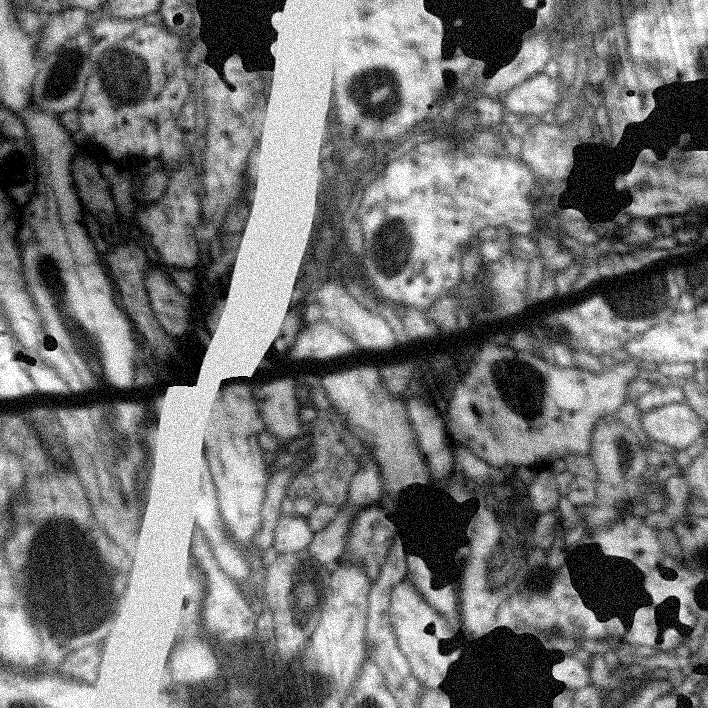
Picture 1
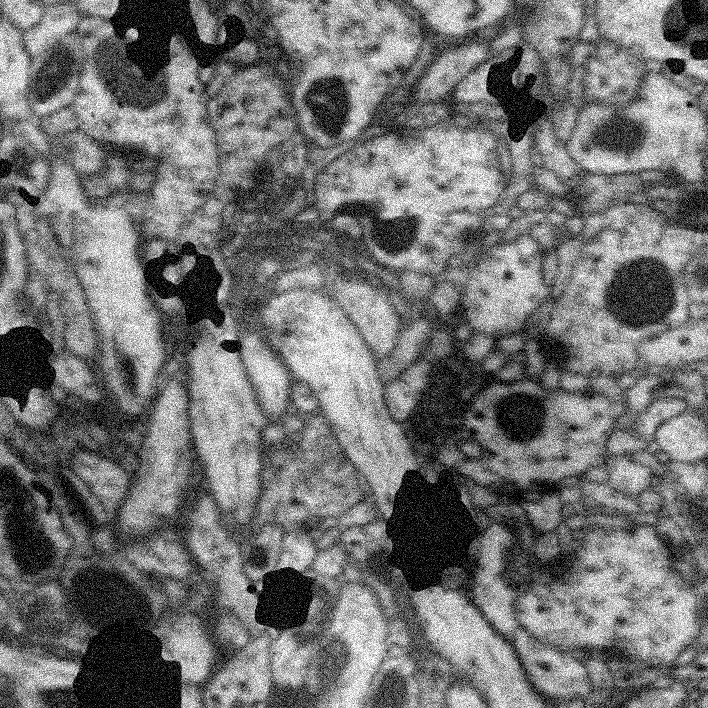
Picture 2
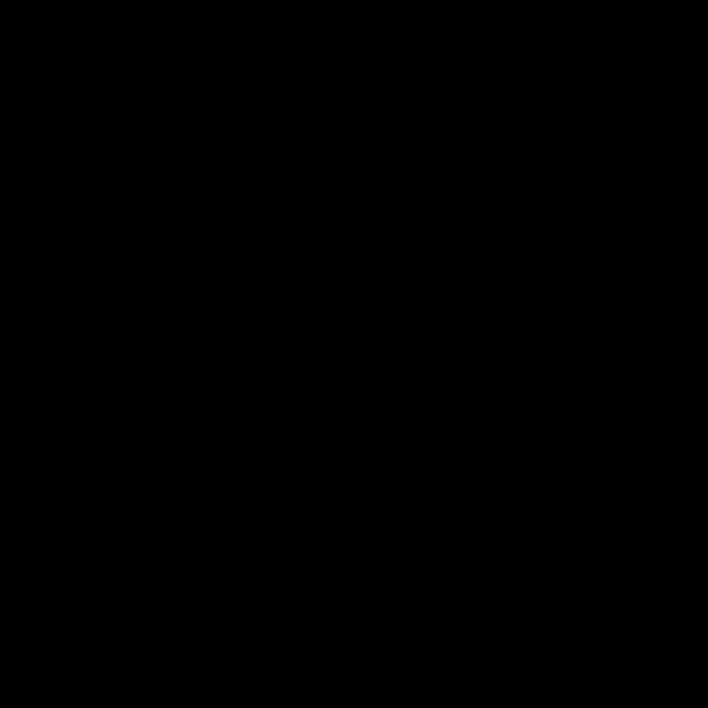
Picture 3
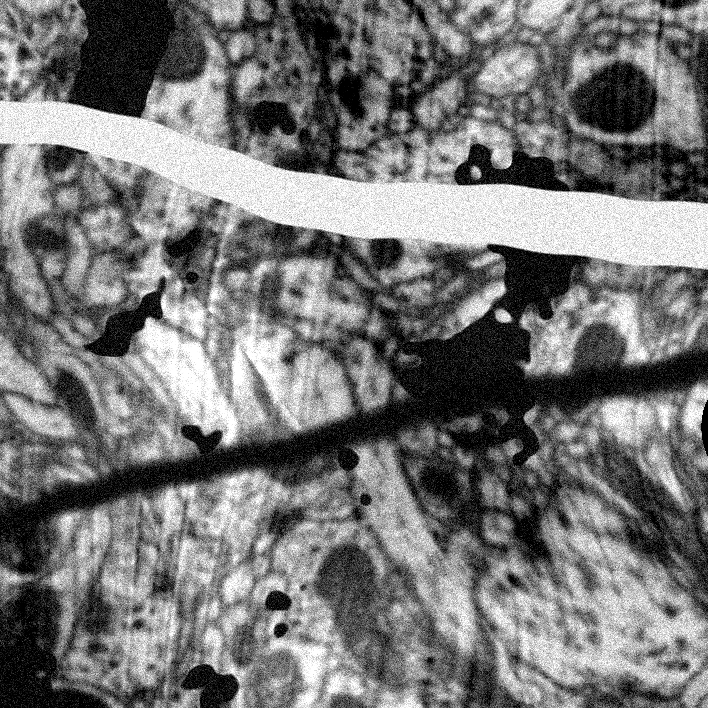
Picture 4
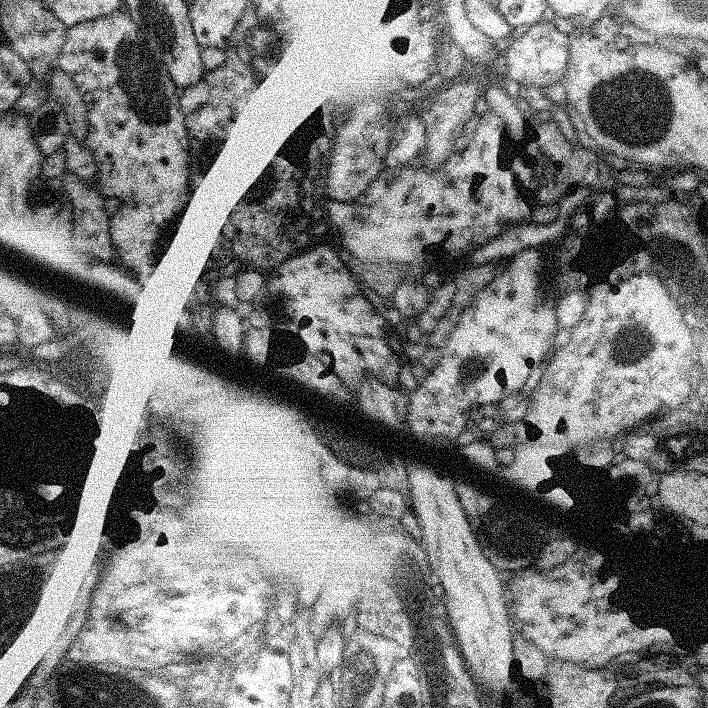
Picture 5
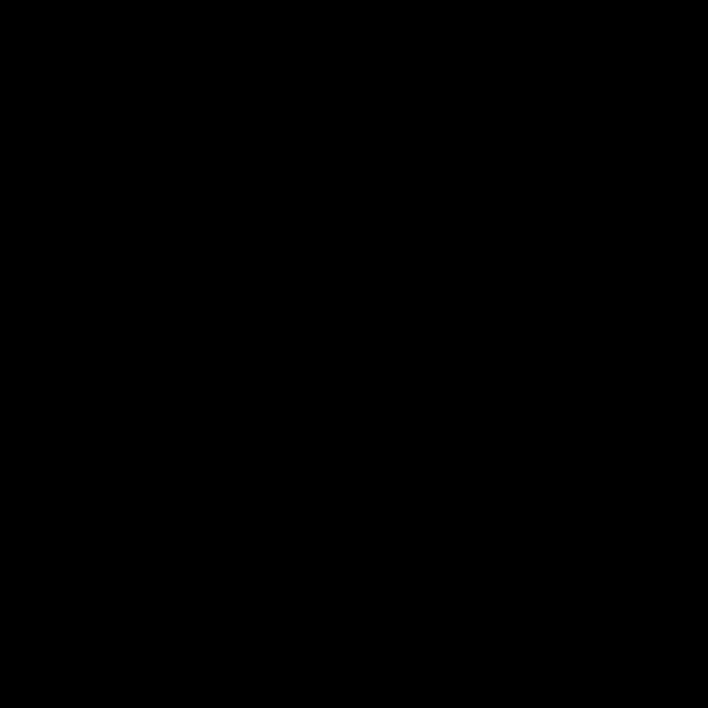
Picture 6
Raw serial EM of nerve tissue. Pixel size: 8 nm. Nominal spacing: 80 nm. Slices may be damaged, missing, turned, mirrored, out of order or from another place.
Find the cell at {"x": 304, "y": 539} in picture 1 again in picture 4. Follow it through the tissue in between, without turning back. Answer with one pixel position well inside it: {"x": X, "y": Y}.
{"x": 237, "y": 587}

